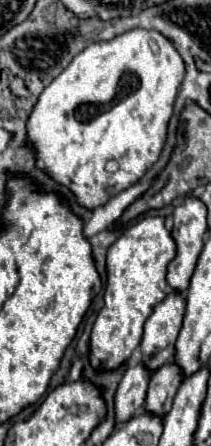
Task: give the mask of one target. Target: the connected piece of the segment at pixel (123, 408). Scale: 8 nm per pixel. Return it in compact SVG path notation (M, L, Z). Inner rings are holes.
M139 363L137 367L129 367L125 371L115 393L117 423L127 421L143 411L149 379L151 379L151 369L145 363Z

